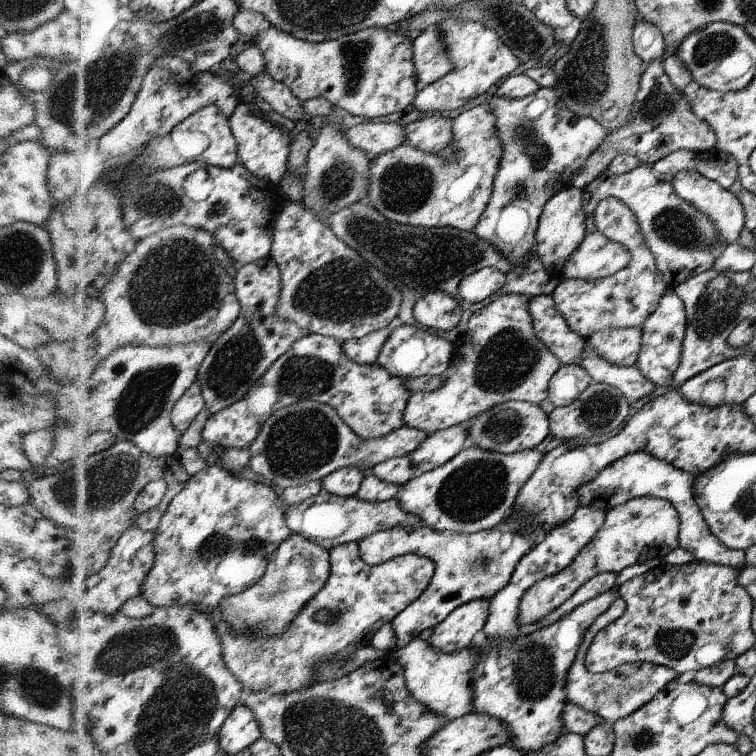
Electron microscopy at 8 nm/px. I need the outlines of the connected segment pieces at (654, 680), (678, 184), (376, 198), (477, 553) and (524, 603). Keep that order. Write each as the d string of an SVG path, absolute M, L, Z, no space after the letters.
M622 597L616 598L614 604L594 620L582 638L574 662L568 669L566 686L564 686L569 702L583 707L584 710L592 711L592 714L600 715L600 718L608 723L620 721L635 713L642 706L647 705L666 685L676 681L678 677L676 671L671 667L649 662L628 663L607 673L593 673L587 669L586 656L590 651L590 646L594 644L596 634L602 632L611 622L622 618L627 612L627 608L627 603Z
M682 170L670 182L684 202L690 202L692 206L698 207L716 224L716 230L720 230L720 238L724 240L724 246L740 238L746 225L746 211L743 209L743 203L733 191L720 186L719 182L706 178L696 170L690 172Z
M478 105L462 112L454 120L455 125L452 126L452 130L455 131L456 158L452 162L446 162L446 158L437 154L428 154L407 142L398 149L380 154L378 158L372 160L372 186L371 193L367 197L380 214L398 224L422 228L450 227L470 232L479 224L492 198L494 176L498 174L498 166L503 162L503 140L496 134L496 114L492 114L488 106Z
M514 512L512 516L508 515L502 524L474 534L440 532L426 526L422 528L395 526L390 530L375 532L371 537L363 538L359 542L359 550L369 564L391 561L407 553L431 558L436 564L435 576L432 577L431 585L423 596L412 602L391 622L398 639L393 651L410 645L426 628L439 625L459 606L470 601L494 598L495 594L511 581L519 562L534 548L536 536L542 530L540 522L534 520L532 524L527 524L524 523L526 518L531 521L528 514Z
M636 497L623 505L617 504L606 514L603 528L567 569L556 573L554 577L543 578L527 590L519 606L520 624L533 625L544 620L550 612L554 613L564 602L568 602L568 598L572 598L572 594L576 594L582 584L596 578L596 574L620 573L629 566L652 558L662 560L681 545L679 511L668 500Z

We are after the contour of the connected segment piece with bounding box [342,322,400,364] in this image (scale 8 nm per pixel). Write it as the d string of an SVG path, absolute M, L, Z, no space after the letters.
M392 322L392 326L387 326L386 329L378 330L367 334L361 339L352 339L348 342L343 342L343 350L346 352L348 358L358 362L359 364L375 364L388 338L388 334L398 328L400 322Z

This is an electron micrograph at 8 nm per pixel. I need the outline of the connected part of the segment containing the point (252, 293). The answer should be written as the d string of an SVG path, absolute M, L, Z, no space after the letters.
M271 256L263 261L241 266L237 276L237 292L243 303L239 321L211 348L200 368L199 382L212 415L234 406L255 388L257 382L290 352L295 344L311 334L300 324L284 320L279 314L283 293L283 271Z

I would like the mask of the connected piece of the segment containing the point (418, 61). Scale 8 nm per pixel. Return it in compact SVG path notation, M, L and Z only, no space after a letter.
M429 27L413 41L414 60L420 82L430 85L439 81L456 68L448 55L447 39L444 30Z

